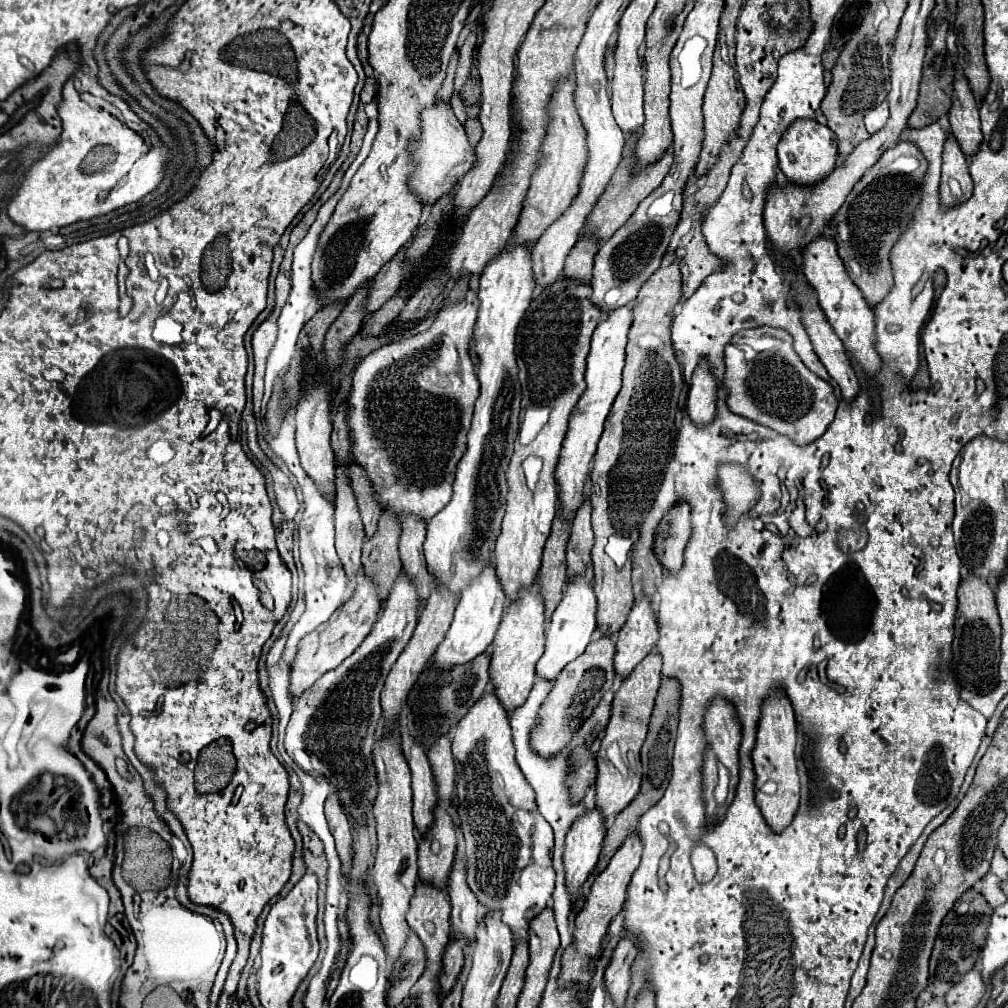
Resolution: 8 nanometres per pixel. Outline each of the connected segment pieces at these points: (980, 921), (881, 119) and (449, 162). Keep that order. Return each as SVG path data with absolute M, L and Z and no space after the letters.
M975 889L965 891L965 895L961 895L961 899L957 899L957 905L953 905L953 911L949 911L949 915L945 915L945 919L941 921L937 939L935 939L931 967L929 967L927 989L935 997L943 997L949 991L949 987L957 985L959 979L975 967L979 951L985 945L985 935L987 935L991 915L993 915L993 909L985 901L983 893L979 893Z
M881 103L881 105L877 105L875 109L871 109L871 111L865 115L865 127L867 127L869 135L873 135L873 133L877 133L879 129L883 129L885 123L887 123L887 119L889 119L887 103Z
M443 103L425 109L423 117L423 133L421 133L421 147L417 149L419 167L413 173L411 185L421 195L423 203L435 203L443 193L447 193L457 179L461 179L475 163L475 155L471 151L471 145L467 141L463 125L453 115L451 107L445 107Z

